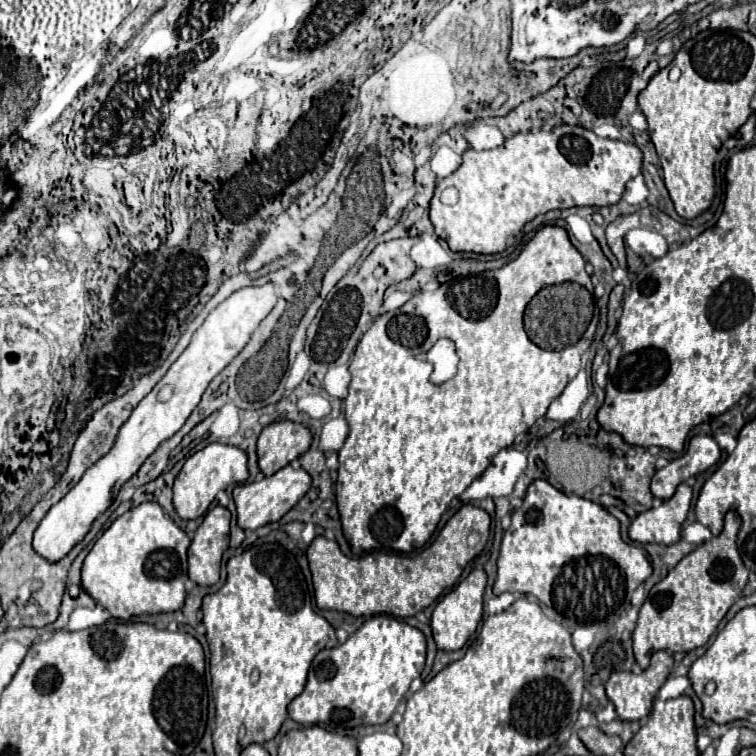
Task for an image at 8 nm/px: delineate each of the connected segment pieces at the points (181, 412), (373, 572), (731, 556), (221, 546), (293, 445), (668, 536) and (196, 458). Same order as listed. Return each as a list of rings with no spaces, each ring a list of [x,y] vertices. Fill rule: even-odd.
[[[272,284],[248,286],[234,292],[208,314],[204,324],[194,332],[190,346],[124,422],[112,450],[104,454],[94,466],[90,466],[82,480],[40,520],[32,540],[34,552],[38,552],[48,562],[56,562],[64,558],[80,540],[84,540],[96,518],[104,514],[108,506],[116,500],[124,482],[128,482],[138,472],[144,460],[154,454],[154,450],[164,440],[172,438],[184,426],[190,412],[198,406],[206,386],[232,362],[232,358],[244,348],[244,344],[248,344],[252,332],[274,308],[276,298],[278,296]]]
[[[462,506],[440,530],[436,540],[416,556],[402,556],[394,552],[370,552],[362,558],[348,558],[340,552],[334,540],[316,536],[308,546],[308,564],[312,572],[314,598],[320,610],[336,610],[352,616],[374,616],[388,614],[394,618],[414,616],[428,608],[438,596],[450,590],[464,566],[480,554],[488,540],[490,516],[474,506]],[[478,532],[480,544],[476,548],[466,546],[466,534]]]
[[[730,510],[724,518],[722,532],[712,540],[696,546],[676,564],[674,570],[668,572],[664,580],[660,580],[650,590],[650,596],[640,610],[636,628],[632,632],[634,656],[642,670],[648,668],[650,656],[656,650],[690,652],[698,646],[704,646],[716,632],[728,608],[740,598],[750,571],[744,566],[736,548],[738,528],[740,516]]]
[[[214,506],[198,526],[188,548],[188,578],[198,586],[212,586],[220,578],[222,552],[228,548],[230,512]]]
[[[274,422],[258,436],[258,466],[264,476],[276,474],[280,468],[296,460],[308,450],[312,434],[296,422]]]
[[[682,482],[676,494],[662,502],[658,508],[650,508],[636,516],[630,524],[628,536],[634,542],[654,542],[654,544],[674,544],[680,540],[682,522],[686,520],[692,502],[692,488]]]
[[[208,444],[206,448],[190,456],[174,480],[174,500],[172,502],[174,502],[178,516],[182,520],[196,520],[210,508],[210,504],[214,502],[220,490],[226,490],[232,484],[246,482],[248,478],[246,462],[248,458],[244,450],[236,446],[226,446],[226,444]]]

